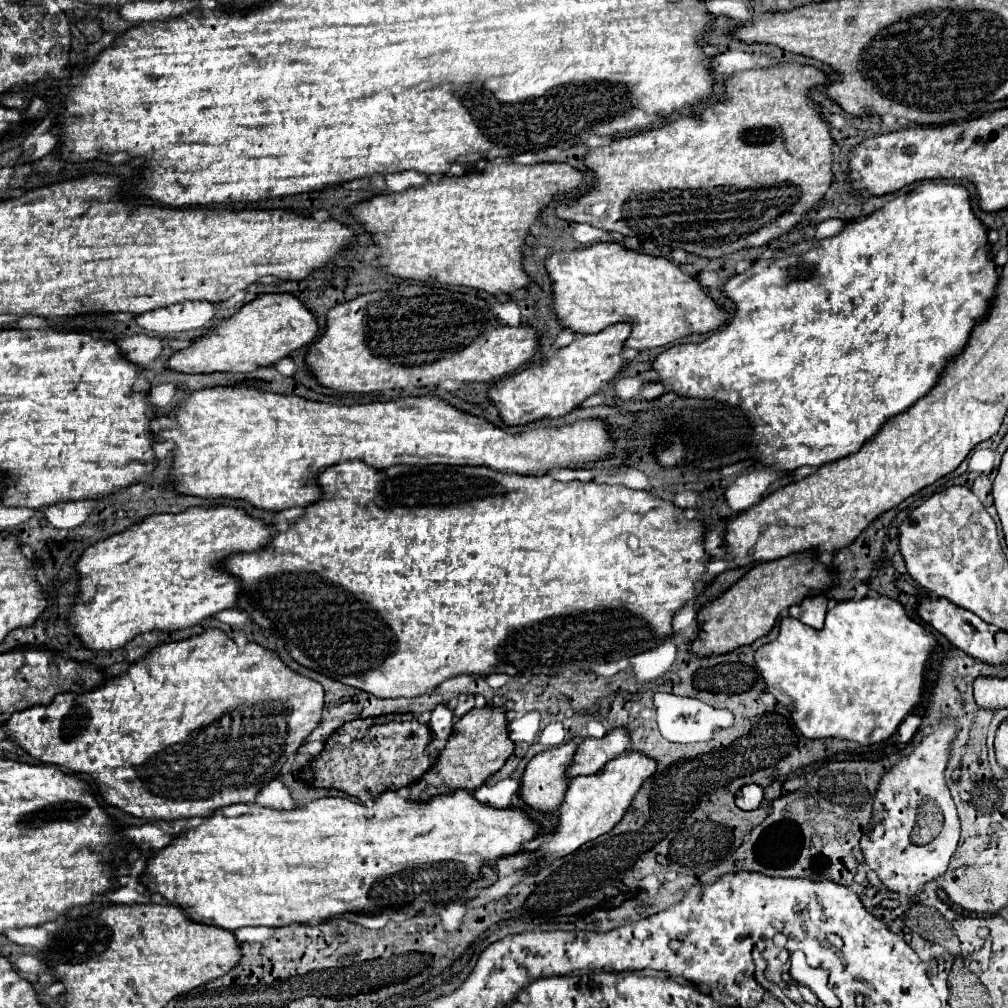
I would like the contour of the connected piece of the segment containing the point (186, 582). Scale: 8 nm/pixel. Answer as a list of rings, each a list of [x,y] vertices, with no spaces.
[[[192,506],[180,514],[152,514],[146,520],[142,520],[140,524],[134,524],[132,528],[114,534],[102,542],[96,542],[94,546],[90,546],[80,562],[76,564],[78,574],[80,574],[80,598],[76,600],[76,606],[72,608],[68,620],[70,626],[74,630],[74,634],[78,634],[78,638],[82,640],[84,646],[92,648],[92,650],[116,650],[120,646],[124,646],[126,642],[130,642],[132,638],[136,638],[138,634],[144,634],[148,630],[164,630],[164,632],[172,632],[172,630],[184,630],[184,628],[192,628],[196,624],[200,624],[204,618],[214,616],[226,608],[234,608],[238,594],[240,594],[240,580],[236,576],[232,576],[226,568],[220,568],[222,562],[226,562],[230,556],[234,554],[242,554],[242,552],[258,552],[262,550],[268,540],[272,540],[272,536],[276,534],[276,528],[272,524],[266,524],[260,518],[252,518],[250,514],[246,514],[244,508],[236,508],[236,506]]]

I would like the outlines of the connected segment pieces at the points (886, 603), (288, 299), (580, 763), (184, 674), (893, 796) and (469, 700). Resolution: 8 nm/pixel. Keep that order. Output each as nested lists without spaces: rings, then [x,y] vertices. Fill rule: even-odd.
[[[862,598],[862,600],[846,600],[846,602],[838,602],[836,606],[832,606],[826,614],[826,624],[822,630],[814,630],[806,624],[802,624],[800,620],[788,616],[788,618],[782,618],[780,622],[780,634],[774,642],[768,642],[764,646],[760,646],[756,650],[756,668],[760,670],[764,682],[766,682],[766,690],[770,694],[776,696],[776,700],[780,704],[784,704],[790,714],[792,714],[792,720],[794,724],[800,728],[800,732],[806,736],[806,738],[844,738],[844,740],[852,740],[852,742],[858,742],[858,744],[876,744],[876,742],[884,742],[888,740],[896,728],[900,726],[900,722],[904,720],[904,716],[914,710],[920,700],[922,700],[922,692],[924,692],[924,676],[926,676],[926,670],[930,666],[930,656],[936,648],[936,638],[930,630],[926,630],[920,622],[912,620],[908,614],[906,614],[906,608],[892,600],[892,598]]]
[[[262,294],[244,304],[232,318],[218,322],[208,334],[198,338],[190,348],[176,352],[168,368],[186,374],[200,372],[254,372],[274,366],[278,360],[312,344],[318,336],[318,324],[312,310],[294,294]]]
[[[612,728],[612,732],[608,732],[604,738],[582,740],[566,776],[574,778],[580,774],[596,774],[600,772],[600,768],[604,768],[604,764],[624,754],[626,750],[628,732],[624,732],[624,728]]]
[[[206,630],[198,636],[192,636],[188,640],[180,642],[170,642],[154,648],[148,656],[136,660],[128,672],[122,676],[112,678],[110,682],[102,684],[100,688],[84,694],[72,694],[64,692],[58,694],[50,704],[46,706],[34,706],[28,708],[28,712],[16,712],[8,724],[4,724],[6,732],[10,738],[14,738],[30,756],[38,758],[44,764],[60,764],[70,768],[72,772],[86,772],[94,778],[94,782],[100,788],[102,798],[118,806],[120,810],[144,818],[144,820],[176,820],[176,818],[194,818],[194,816],[212,816],[222,806],[230,806],[236,802],[246,802],[252,804],[254,796],[260,792],[260,788],[278,776],[280,768],[288,760],[288,756],[296,754],[298,746],[312,734],[316,726],[320,726],[322,720],[322,710],[324,710],[324,688],[320,682],[310,680],[298,672],[294,672],[290,666],[282,662],[282,658],[272,652],[262,648],[258,642],[248,642],[246,646],[236,646],[236,642],[226,636],[222,630]]]
[[[942,720],[910,756],[900,760],[890,772],[882,776],[874,796],[870,828],[862,834],[860,848],[866,864],[878,874],[882,884],[896,894],[914,896],[924,884],[946,874],[948,862],[956,850],[960,838],[960,822],[954,800],[944,782],[944,768],[950,756],[948,746],[954,738],[954,732],[954,722]],[[922,800],[934,800],[938,804],[944,816],[944,826],[932,842],[918,846],[910,840],[910,834],[916,824],[916,808],[922,804]]]
[[[460,694],[456,698],[456,706],[454,706],[454,716],[460,718],[464,716],[466,712],[470,712],[474,708],[474,696],[472,694]]]

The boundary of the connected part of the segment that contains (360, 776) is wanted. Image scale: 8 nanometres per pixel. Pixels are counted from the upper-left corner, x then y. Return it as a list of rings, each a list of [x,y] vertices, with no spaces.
[[[384,714],[340,726],[326,740],[318,758],[304,768],[304,776],[300,774],[300,778],[310,786],[336,788],[366,802],[378,798],[384,790],[412,786],[430,770],[436,758],[438,750],[432,750],[428,724],[418,722],[412,714]]]

